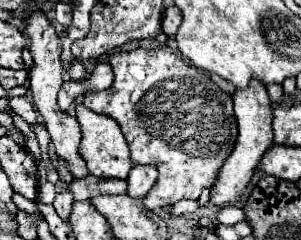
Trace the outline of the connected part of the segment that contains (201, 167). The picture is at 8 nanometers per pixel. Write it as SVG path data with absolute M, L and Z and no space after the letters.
M170 46L120 50L110 56L110 66L114 68L114 84L108 90L84 94L82 104L94 110L96 114L110 116L118 122L130 146L134 164L152 164L158 168L154 190L150 190L144 196L144 208L168 208L182 198L198 200L204 188L214 186L222 164L234 150L238 128L232 110L232 98L226 92L222 92L206 72L196 70L194 66L186 64L180 56L176 56L170 50Z

